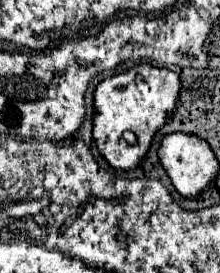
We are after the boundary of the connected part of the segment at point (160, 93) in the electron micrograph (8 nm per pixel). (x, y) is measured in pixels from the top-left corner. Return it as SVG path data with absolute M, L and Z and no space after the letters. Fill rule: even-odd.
M136 66L118 76L106 78L98 84L94 92L94 128L92 136L100 154L108 160L108 164L116 170L132 170L138 168L146 158L148 148L152 144L154 134L170 122L170 114L174 114L174 106L178 104L180 76L166 68L154 66ZM124 132L132 132L136 136L136 144L128 144L124 140Z

